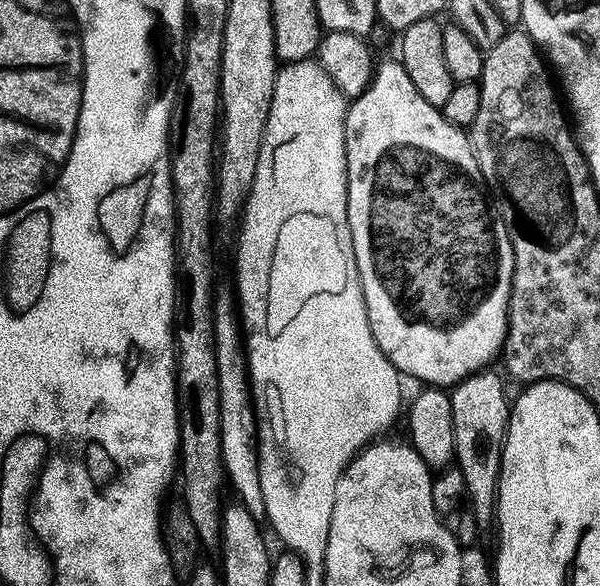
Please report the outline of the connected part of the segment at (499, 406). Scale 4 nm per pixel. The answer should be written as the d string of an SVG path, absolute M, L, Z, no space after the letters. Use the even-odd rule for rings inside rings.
M485 368L479 374L463 378L450 390L453 406L454 444L456 445L454 462L462 472L462 476L466 476L466 488L472 501L472 511L476 517L476 525L480 528L491 527L496 516L496 493L500 479L502 448L504 447L504 437L508 431L508 415L510 413L510 403L503 395L505 379L499 373L496 375L494 371L495 369Z

